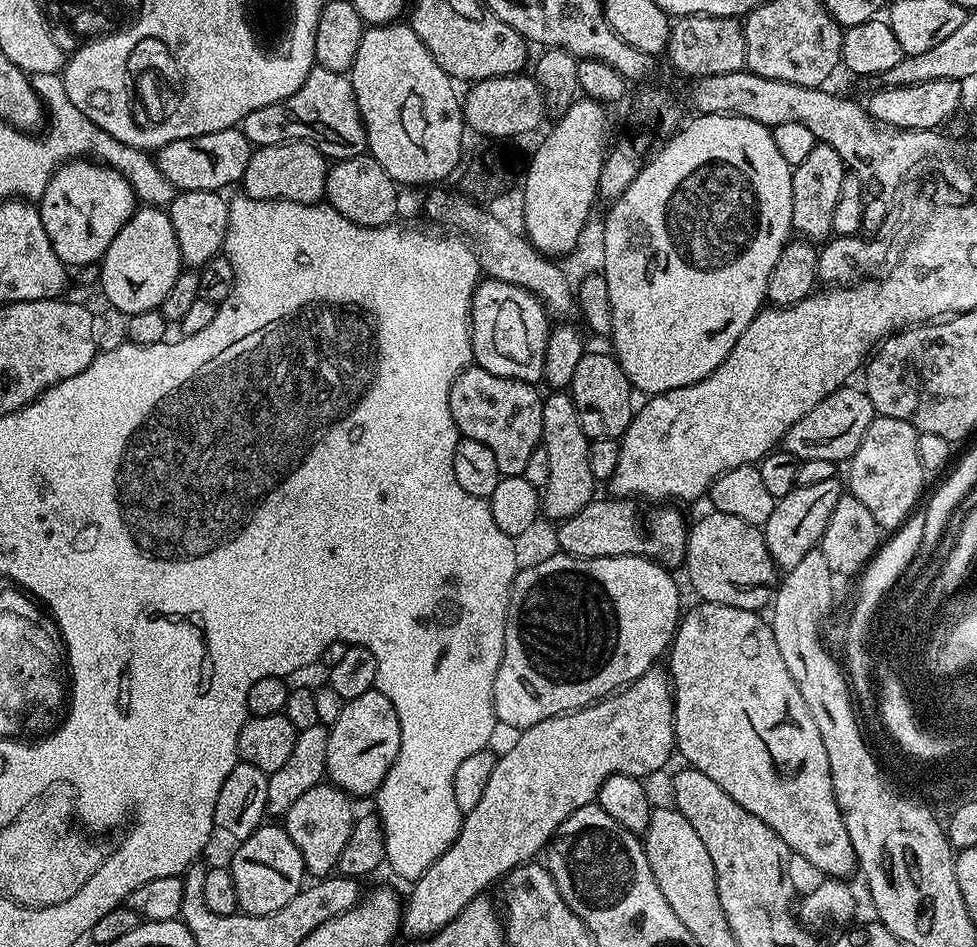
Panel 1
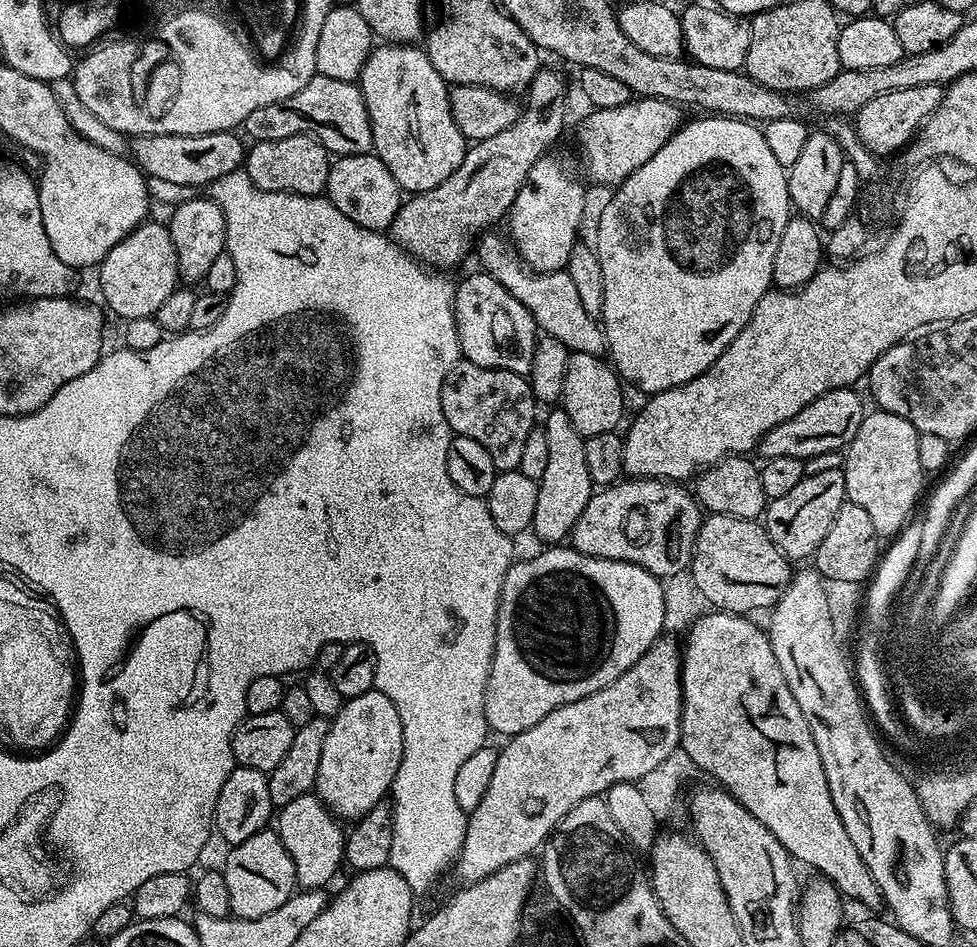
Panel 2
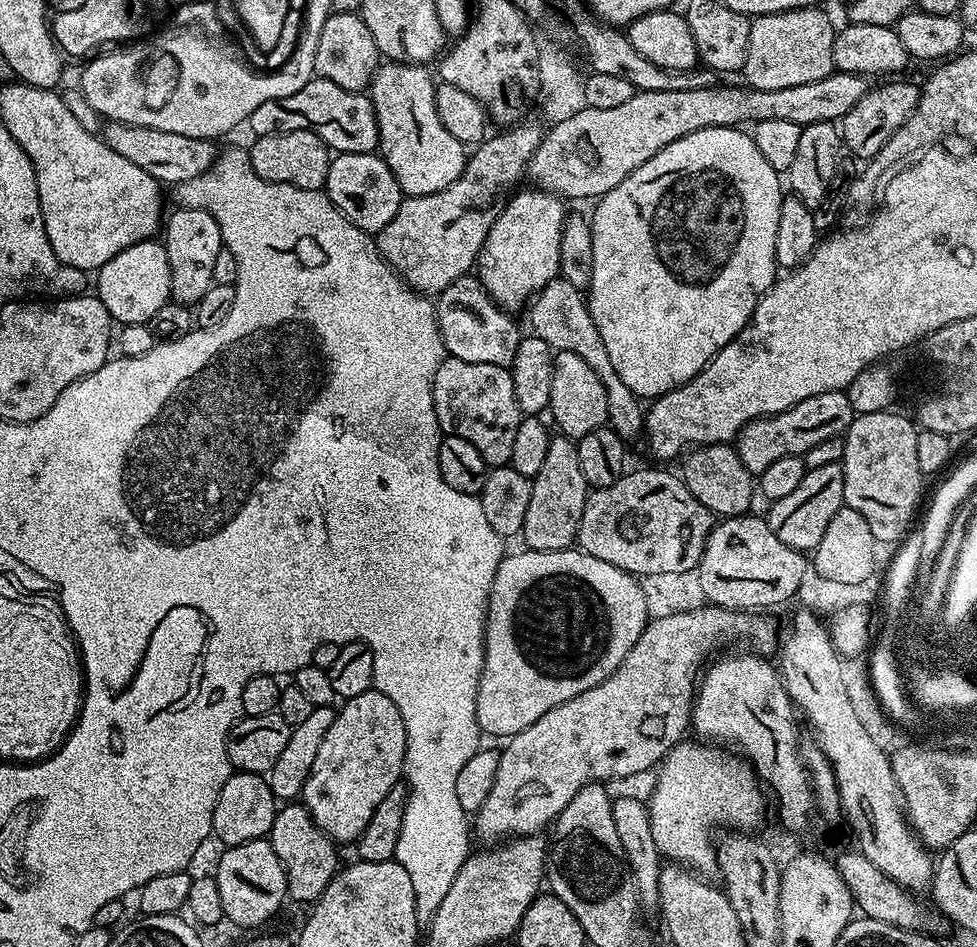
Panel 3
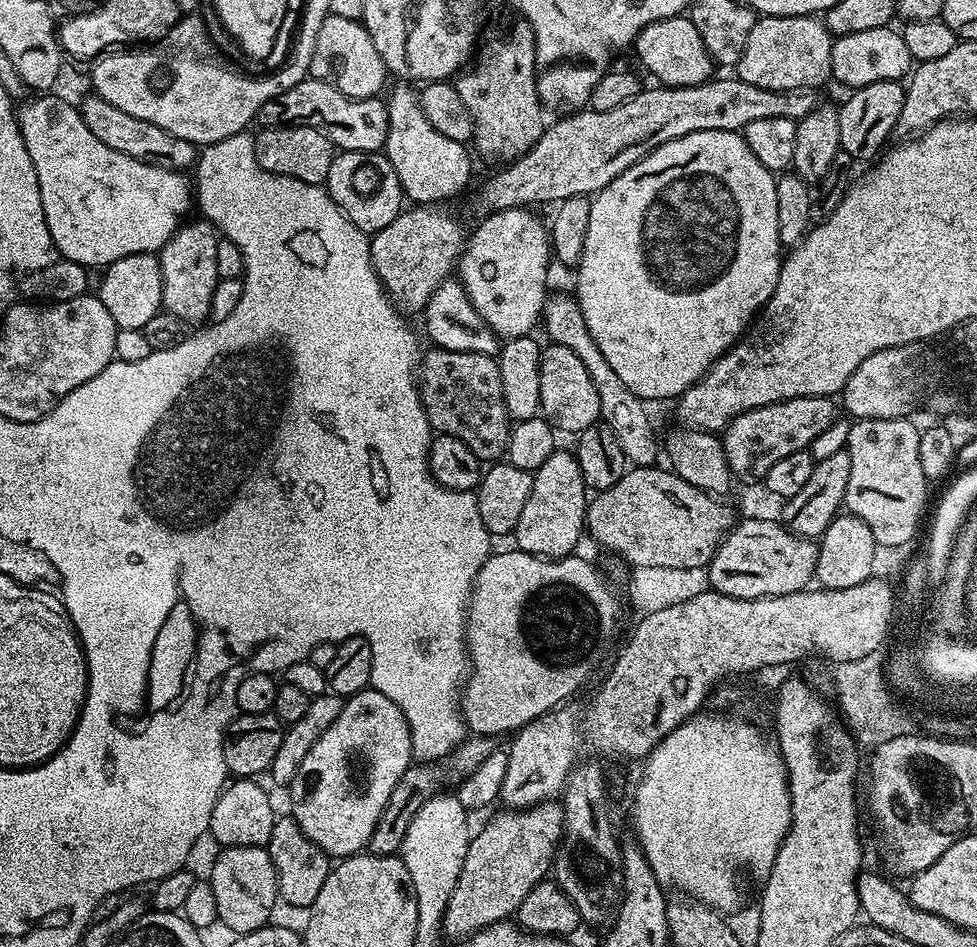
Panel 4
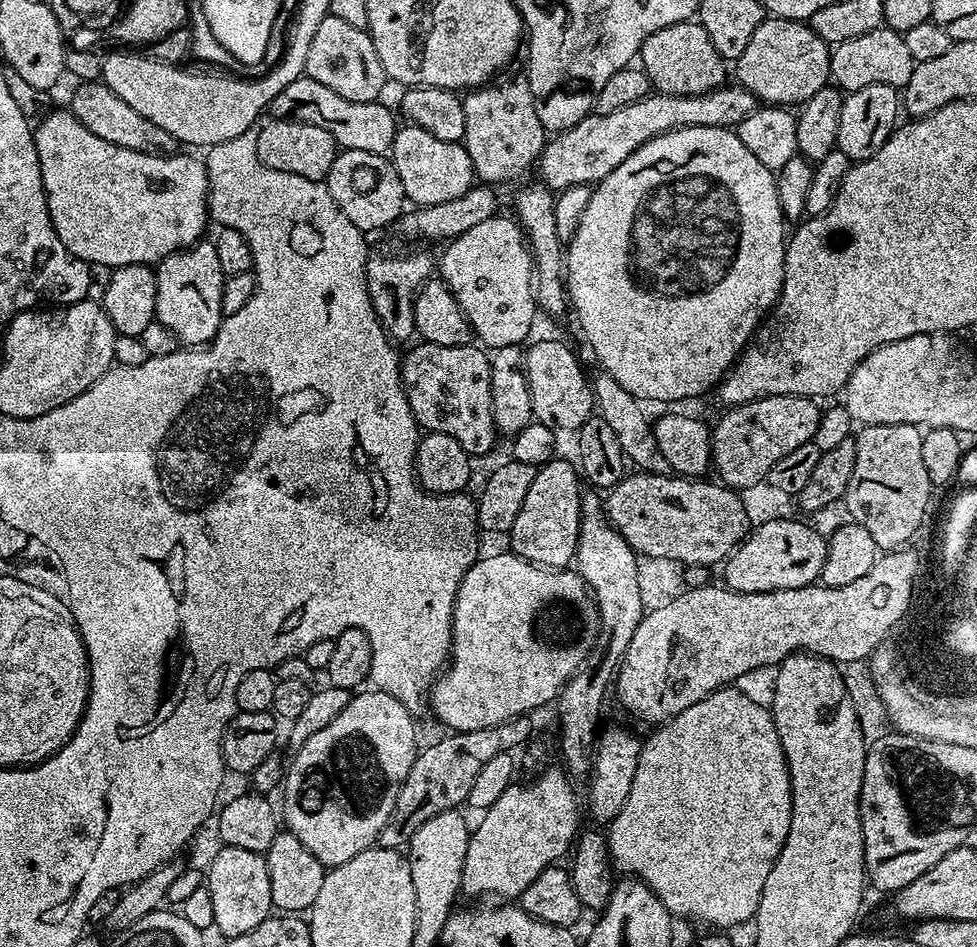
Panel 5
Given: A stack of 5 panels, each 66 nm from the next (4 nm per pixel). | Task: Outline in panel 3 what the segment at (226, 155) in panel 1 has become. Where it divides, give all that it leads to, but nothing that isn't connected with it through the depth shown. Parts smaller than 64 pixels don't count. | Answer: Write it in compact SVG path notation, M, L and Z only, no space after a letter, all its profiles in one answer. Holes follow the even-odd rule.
M109 123L103 129L102 139L108 143L110 150L114 150L114 154L122 154L122 158L134 162L134 166L146 170L146 174L150 174L150 178L154 178L161 186L175 186L182 182L190 182L190 178L198 178L198 174L206 174L206 170L210 170L218 155L218 148L215 148L217 145L211 140L186 138L186 134L170 134L170 130L158 130L137 124Z

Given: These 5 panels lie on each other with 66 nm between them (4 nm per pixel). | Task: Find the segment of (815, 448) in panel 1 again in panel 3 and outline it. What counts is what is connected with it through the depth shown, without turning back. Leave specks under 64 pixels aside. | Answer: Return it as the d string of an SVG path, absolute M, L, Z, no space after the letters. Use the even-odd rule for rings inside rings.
M847 391L818 394L814 398L806 398L806 402L798 402L777 416L751 420L736 437L734 447L742 458L742 466L746 466L748 472L759 474L766 470L766 466L778 462L778 458L803 456L806 450L826 442L832 436L843 437L853 415Z

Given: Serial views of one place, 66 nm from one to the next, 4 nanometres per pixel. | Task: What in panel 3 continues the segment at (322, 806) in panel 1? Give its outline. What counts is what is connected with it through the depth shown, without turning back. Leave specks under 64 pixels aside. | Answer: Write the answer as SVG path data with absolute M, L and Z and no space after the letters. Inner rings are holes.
M288 802L277 811L272 829L267 834L267 840L274 846L274 854L278 854L278 862L282 862L288 887L287 899L297 900L305 906L319 900L326 886L336 877L337 845L314 822L308 809L300 802Z

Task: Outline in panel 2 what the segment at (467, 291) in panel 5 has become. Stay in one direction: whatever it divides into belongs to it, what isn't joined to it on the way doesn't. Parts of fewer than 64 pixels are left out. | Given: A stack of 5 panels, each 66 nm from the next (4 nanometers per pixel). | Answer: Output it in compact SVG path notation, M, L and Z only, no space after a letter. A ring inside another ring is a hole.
M546 154L530 166L528 181L518 190L506 217L507 235L521 259L533 272L559 272L568 264L571 250L578 243L576 231L584 220L584 188L560 160Z

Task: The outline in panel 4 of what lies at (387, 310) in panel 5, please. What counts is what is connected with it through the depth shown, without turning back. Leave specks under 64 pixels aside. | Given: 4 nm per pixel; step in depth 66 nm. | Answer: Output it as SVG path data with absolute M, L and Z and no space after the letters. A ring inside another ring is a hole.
M408 206L382 230L371 233L372 265L389 300L405 317L423 313L430 294L453 275L466 243L466 228L444 206Z

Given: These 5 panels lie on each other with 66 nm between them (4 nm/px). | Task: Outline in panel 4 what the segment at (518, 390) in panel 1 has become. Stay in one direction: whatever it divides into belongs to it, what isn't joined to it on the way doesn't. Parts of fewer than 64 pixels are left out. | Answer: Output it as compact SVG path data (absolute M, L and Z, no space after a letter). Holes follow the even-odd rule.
M429 347L418 364L420 401L428 421L441 436L453 436L466 442L468 449L482 462L496 462L508 451L513 421L502 398L502 374L491 356L473 352L451 352Z

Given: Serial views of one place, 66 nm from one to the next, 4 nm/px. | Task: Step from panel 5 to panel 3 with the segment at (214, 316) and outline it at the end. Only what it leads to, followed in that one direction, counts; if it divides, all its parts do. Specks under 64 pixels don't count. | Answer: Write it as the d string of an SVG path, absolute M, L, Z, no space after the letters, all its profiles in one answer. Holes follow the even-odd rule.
M186 208L175 209L172 217L167 217L166 227L162 232L162 243L166 250L166 258L170 262L170 286L172 300L177 304L194 306L210 290L212 271L218 254L224 248L224 239L218 230L218 222L206 210Z

